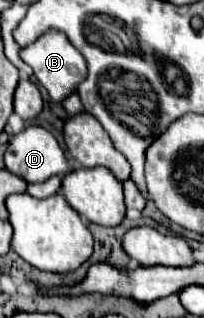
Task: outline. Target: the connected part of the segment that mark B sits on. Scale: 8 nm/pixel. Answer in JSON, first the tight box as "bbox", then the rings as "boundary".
{"bbox":[20,30,88,104],"boundary":[[[48,30],[34,44],[22,48],[20,58],[34,70],[34,76],[48,90],[52,102],[58,102],[58,104],[64,98],[68,98],[72,92],[76,92],[78,84],[82,80],[86,80],[86,76],[88,76],[84,56],[72,46],[68,36],[64,36],[64,32],[58,32],[58,30]]]}

